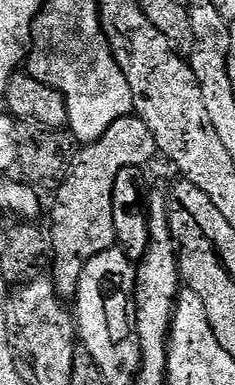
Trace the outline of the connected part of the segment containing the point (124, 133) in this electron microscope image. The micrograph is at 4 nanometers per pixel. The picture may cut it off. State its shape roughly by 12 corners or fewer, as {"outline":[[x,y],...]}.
{"outline":[[136,114],[76,152],[47,232],[57,296],[118,246],[115,177],[159,152]]}

